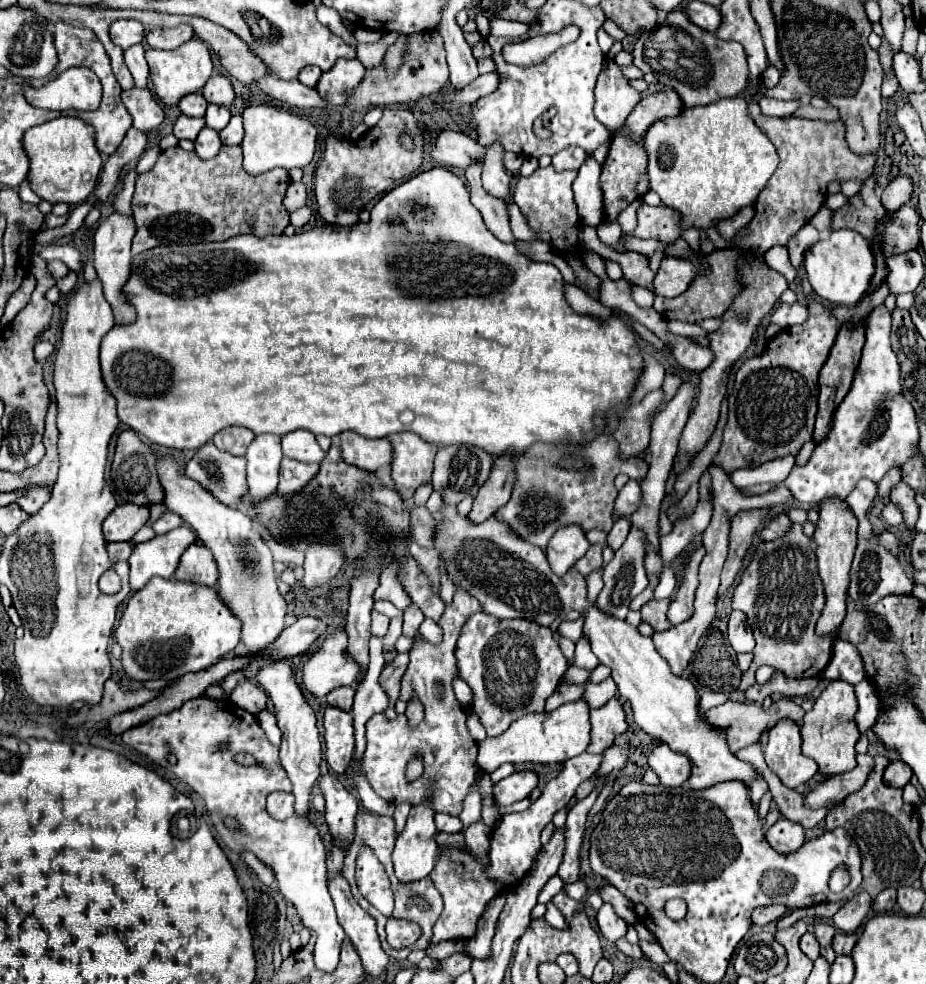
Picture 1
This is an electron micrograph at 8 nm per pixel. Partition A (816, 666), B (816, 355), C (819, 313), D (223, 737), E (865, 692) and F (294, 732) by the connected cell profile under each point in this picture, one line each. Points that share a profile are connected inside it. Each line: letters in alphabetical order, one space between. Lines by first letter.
A
B C
D
E
F

